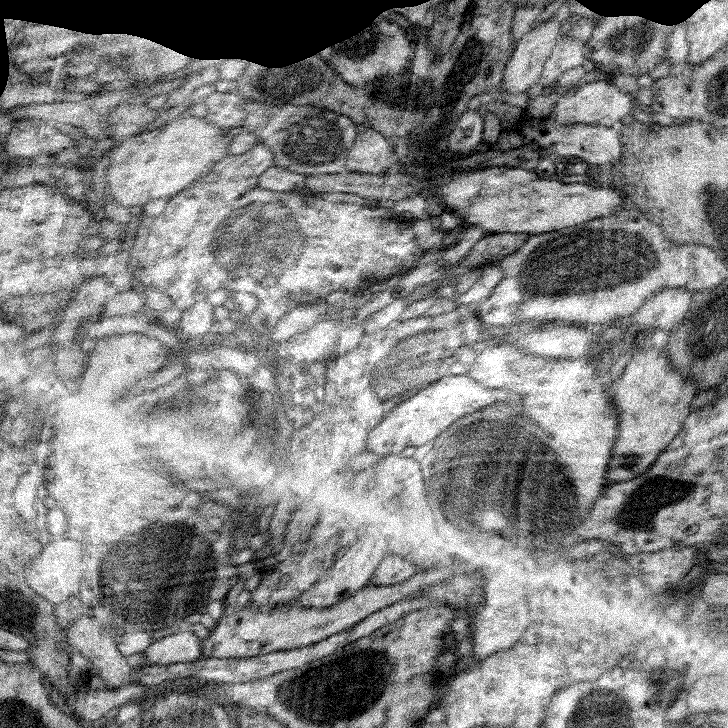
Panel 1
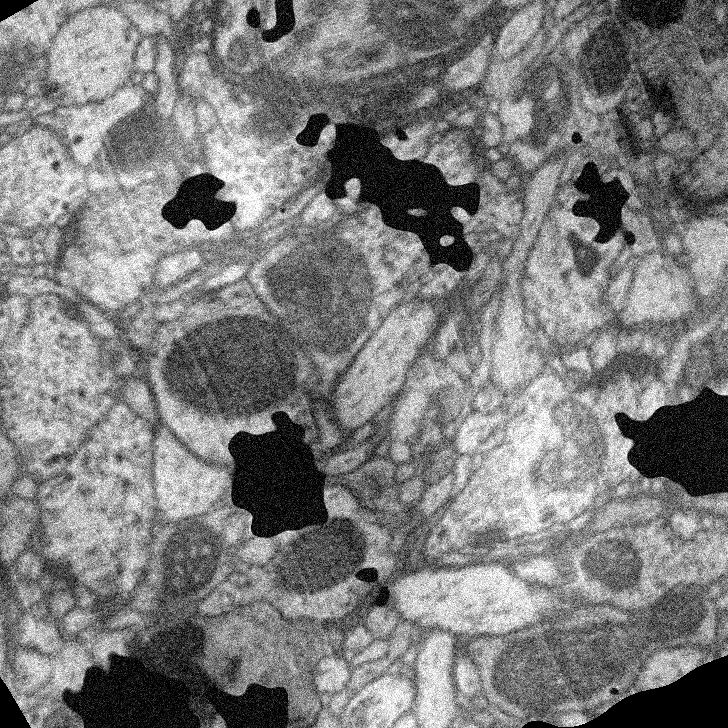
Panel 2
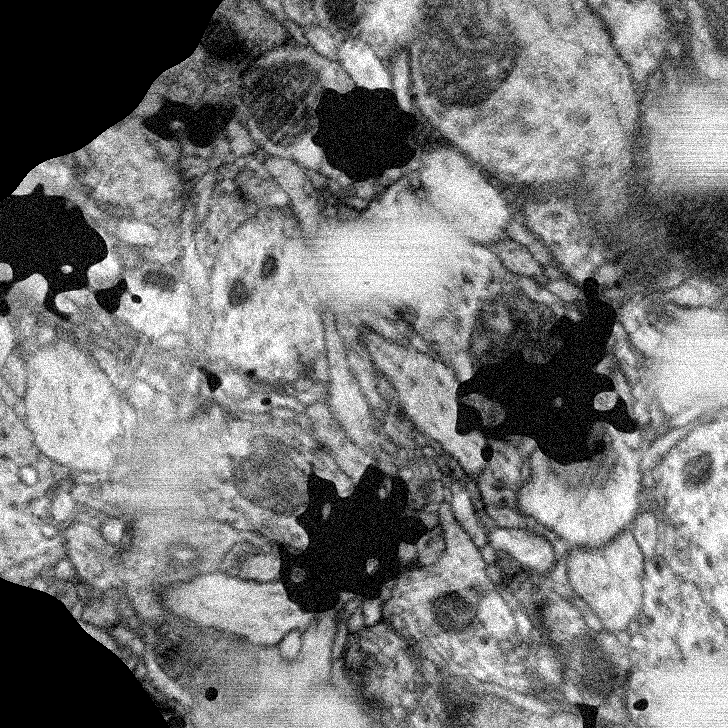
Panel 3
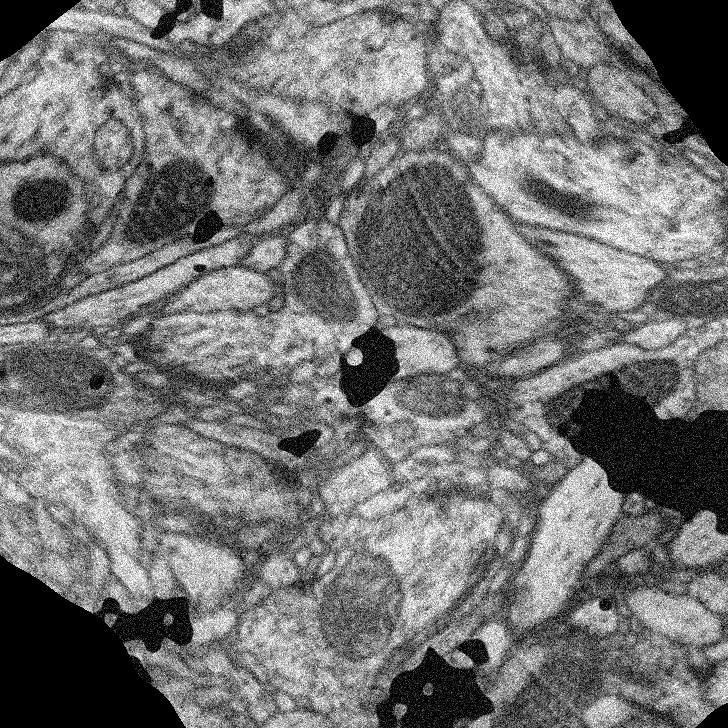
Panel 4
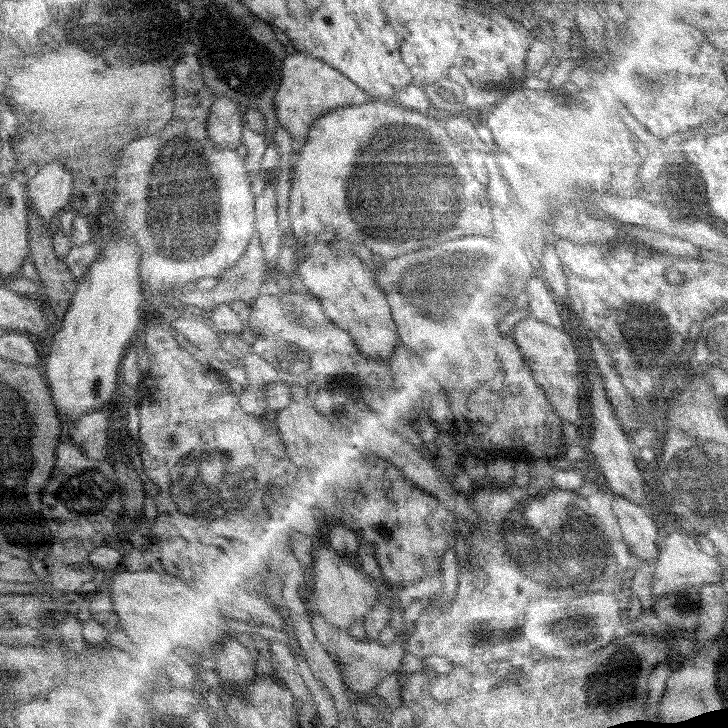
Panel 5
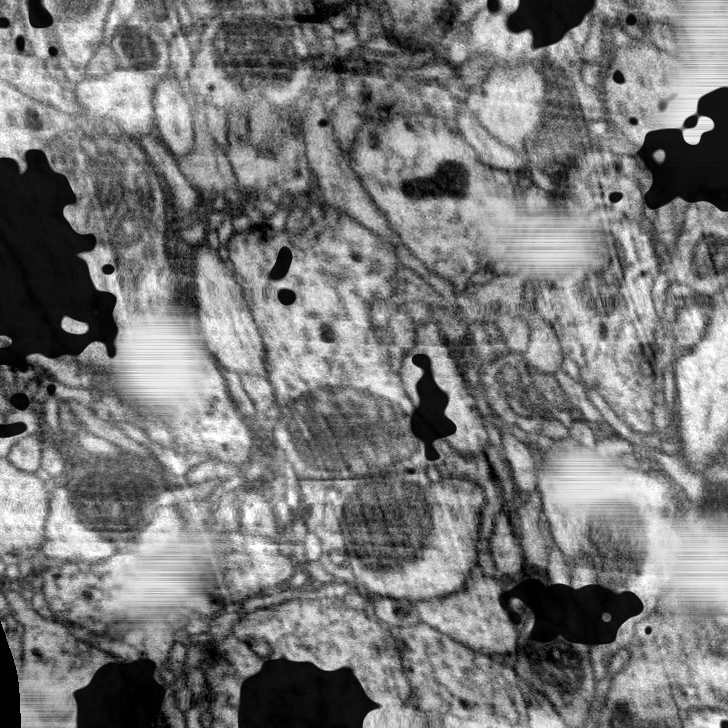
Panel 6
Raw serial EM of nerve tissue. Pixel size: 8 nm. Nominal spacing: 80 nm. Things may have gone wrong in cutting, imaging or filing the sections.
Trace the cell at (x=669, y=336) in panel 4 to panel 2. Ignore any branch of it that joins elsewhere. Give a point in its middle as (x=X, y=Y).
(x=259, y=550)

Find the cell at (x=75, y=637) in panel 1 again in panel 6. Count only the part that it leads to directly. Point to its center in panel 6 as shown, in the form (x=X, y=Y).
(x=127, y=95)

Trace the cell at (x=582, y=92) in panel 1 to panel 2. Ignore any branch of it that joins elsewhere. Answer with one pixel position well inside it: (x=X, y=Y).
(x=377, y=706)

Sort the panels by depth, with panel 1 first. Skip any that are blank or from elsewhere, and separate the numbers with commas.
1, 4, 5, 2, 6, 3

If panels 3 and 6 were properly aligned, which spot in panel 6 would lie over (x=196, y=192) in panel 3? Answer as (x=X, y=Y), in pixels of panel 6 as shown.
(x=392, y=51)

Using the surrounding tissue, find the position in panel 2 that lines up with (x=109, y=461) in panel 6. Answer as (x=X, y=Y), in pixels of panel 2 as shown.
(x=177, y=124)

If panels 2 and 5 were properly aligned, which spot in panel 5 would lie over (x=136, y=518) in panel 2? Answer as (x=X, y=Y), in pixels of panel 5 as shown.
(x=302, y=33)

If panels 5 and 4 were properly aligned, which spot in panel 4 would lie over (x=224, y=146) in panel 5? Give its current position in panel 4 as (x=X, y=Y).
(x=629, y=353)

